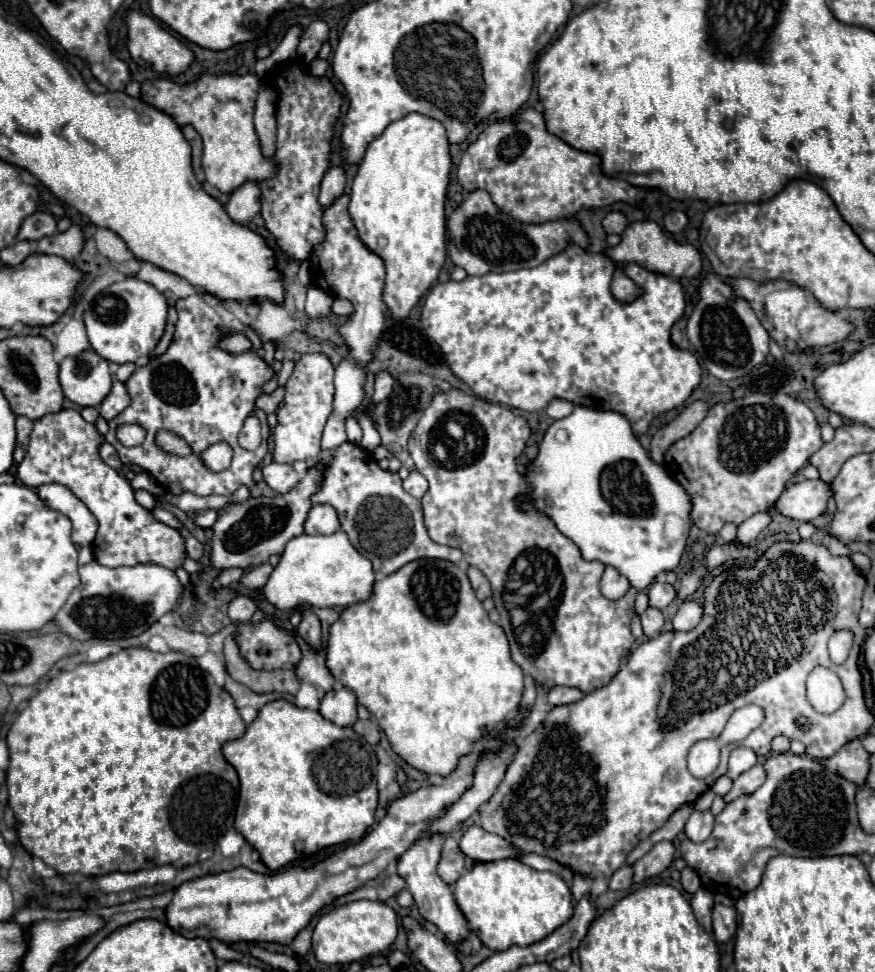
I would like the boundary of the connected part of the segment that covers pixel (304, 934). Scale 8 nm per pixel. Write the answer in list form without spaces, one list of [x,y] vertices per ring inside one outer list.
[[[318,916],[308,924],[308,928],[304,928],[300,934],[298,934],[298,938],[292,942],[292,952],[294,954],[298,954],[298,956],[304,956],[304,954],[308,954],[308,950],[310,950],[310,936],[312,936],[312,926],[316,924],[316,920],[318,920]]]

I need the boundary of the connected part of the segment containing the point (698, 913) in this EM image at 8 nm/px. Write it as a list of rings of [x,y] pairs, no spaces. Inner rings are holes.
[[[700,888],[696,894],[692,894],[690,904],[696,920],[706,928],[706,932],[712,932],[712,906],[714,906],[712,892],[706,888]]]

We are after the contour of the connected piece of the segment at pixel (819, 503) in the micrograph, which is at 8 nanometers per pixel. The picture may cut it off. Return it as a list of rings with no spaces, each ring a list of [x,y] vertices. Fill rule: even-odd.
[[[820,478],[804,480],[804,482],[788,486],[786,492],[782,492],[782,496],[778,498],[776,508],[788,518],[810,522],[810,520],[820,518],[826,512],[828,500],[832,496],[834,496],[832,484]]]

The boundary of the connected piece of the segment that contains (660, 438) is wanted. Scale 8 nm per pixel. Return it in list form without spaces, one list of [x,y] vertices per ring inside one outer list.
[[[696,400],[692,404],[686,406],[686,410],[674,418],[668,426],[664,426],[662,430],[658,430],[650,442],[650,456],[656,462],[662,462],[662,454],[666,452],[666,448],[670,444],[674,444],[676,440],[688,436],[708,414],[708,404],[702,400]]]

